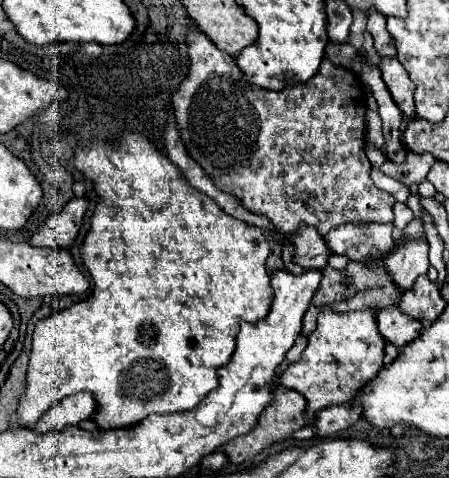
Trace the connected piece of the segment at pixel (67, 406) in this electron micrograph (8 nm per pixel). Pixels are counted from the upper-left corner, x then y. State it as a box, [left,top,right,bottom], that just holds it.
[31,392,95,432]

